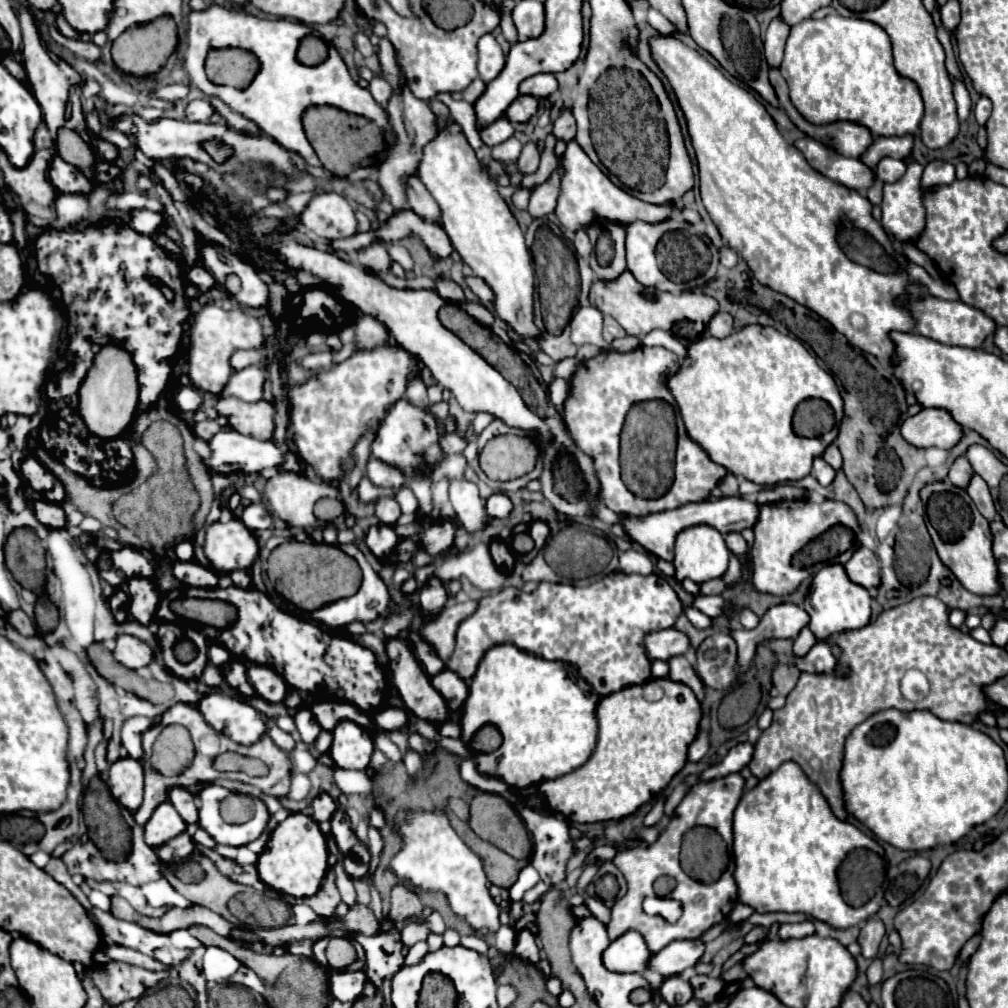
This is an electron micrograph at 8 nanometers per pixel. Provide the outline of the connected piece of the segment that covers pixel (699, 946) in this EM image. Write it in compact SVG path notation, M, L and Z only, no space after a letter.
M676 940L668 944L668 948L662 948L658 954L654 954L648 962L648 968L660 972L664 978L678 976L686 968L696 966L702 954L704 954L702 940Z

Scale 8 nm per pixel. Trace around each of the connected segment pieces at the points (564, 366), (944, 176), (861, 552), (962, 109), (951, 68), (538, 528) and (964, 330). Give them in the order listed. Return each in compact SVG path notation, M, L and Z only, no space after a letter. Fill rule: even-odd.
M566 358L566 360L562 360L562 362L558 362L558 366L556 366L556 376L558 378L564 378L564 380L570 380L572 378L572 372L576 370L576 358Z
M934 160L924 168L924 176L922 176L924 192L932 192L936 186L944 186L952 182L954 182L954 166L950 162Z
M858 546L854 556L844 564L852 582L864 588L878 588L880 586L880 564L874 552L864 546Z
M952 80L952 82L954 82L954 98L958 104L958 116L960 116L960 120L966 120L970 115L970 108L972 108L970 94L962 82L958 82L958 80Z
M934 10L934 14L932 14L932 16L934 16L934 22L936 22L936 26L938 26L938 38L940 38L940 42L942 42L942 46L945 50L946 69L954 78L962 81L964 74L954 55L953 46L950 44L950 38L948 38L948 34L944 32L944 26L942 26L942 22L940 22L940 14L938 14L938 10Z
M532 520L532 522L530 522L530 536L532 536L534 542L536 542L536 548L534 548L534 552L530 554L530 558L544 546L544 542L547 542L549 535L550 529L544 520Z
M912 284L908 288L908 294L910 294L910 308L916 316L916 332L920 336L926 336L926 338L932 338L940 344L946 344L946 346L962 346L962 348L980 348L982 342L994 334L996 330L996 322L984 314L982 310L974 308L974 306L968 306L964 302L946 302L946 300L938 300L934 296L928 294L928 290L922 286L922 284ZM916 296L924 296L922 300L916 300Z

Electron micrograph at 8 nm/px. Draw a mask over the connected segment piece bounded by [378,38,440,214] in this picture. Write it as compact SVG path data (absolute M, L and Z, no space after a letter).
M380 38L380 44L378 44L378 58L380 58L380 64L382 64L382 72L384 72L384 78L394 86L394 94L386 106L386 112L390 116L390 124L394 128L394 134L396 134L396 144L392 144L380 164L378 164L378 184L382 188L382 194L384 198L392 204L394 208L394 214L402 212L408 208L408 198L406 198L406 182L410 176L416 176L418 172L418 166L420 166L420 160L422 160L422 148L424 144L428 144L430 140L436 138L436 134L440 132L440 122L436 118L436 114L432 114L432 110L428 108L428 104L424 100L418 100L416 96L412 96L412 92L406 90L406 80L400 72L400 66L398 66L398 60L396 60L396 52L392 48L392 44L386 40L386 38Z

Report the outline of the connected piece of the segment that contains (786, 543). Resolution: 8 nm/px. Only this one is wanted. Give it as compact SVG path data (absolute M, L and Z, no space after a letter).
M790 500L790 502L778 502L778 504L764 504L760 510L760 518L754 526L754 546L750 552L754 572L752 572L752 582L758 592L774 594L774 596L786 596L792 594L802 580L810 576L810 570L814 571L814 576L826 563L818 563L807 568L796 568L792 566L792 556L802 550L810 540L818 538L826 530L830 530L836 524L850 526L852 530L860 532L860 524L852 508L844 502L834 502L834 500L824 500L820 504L810 502L810 500Z

